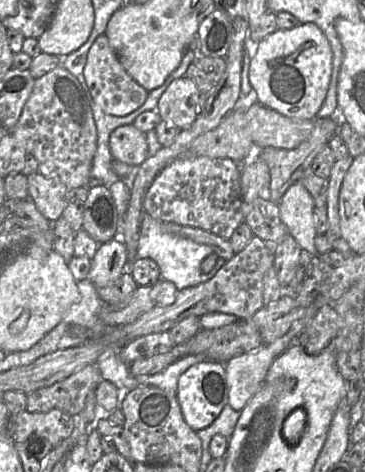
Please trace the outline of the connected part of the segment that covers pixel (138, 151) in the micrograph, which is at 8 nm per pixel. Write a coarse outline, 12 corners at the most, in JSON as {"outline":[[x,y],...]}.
{"outline":[[133,124],[110,135],[113,160],[140,166],[147,133]]}

